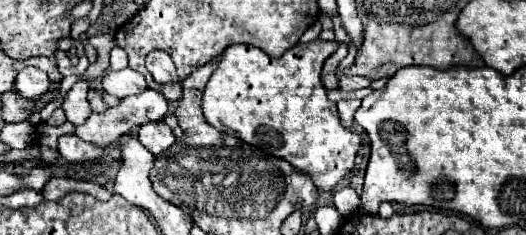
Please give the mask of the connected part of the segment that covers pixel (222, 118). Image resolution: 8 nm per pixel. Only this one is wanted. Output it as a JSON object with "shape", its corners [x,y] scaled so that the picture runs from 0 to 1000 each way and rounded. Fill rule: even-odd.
{"shape":[[[608,162],[586,187],[563,187],[536,238],[517,247],[494,204],[468,187],[441,187],[426,213],[414,289],[395,340],[384,409],[384,477],[399,536],[411,553],[449,579],[506,655],[551,689],[563,723],[586,740],[605,809],[631,817],[643,774],[650,774],[673,715],[673,681],[688,621],[688,587],[677,562],[658,553],[646,528],[639,443],[620,417],[620,374],[612,366],[608,306],[616,255],[639,213],[643,179],[616,174]]]}

